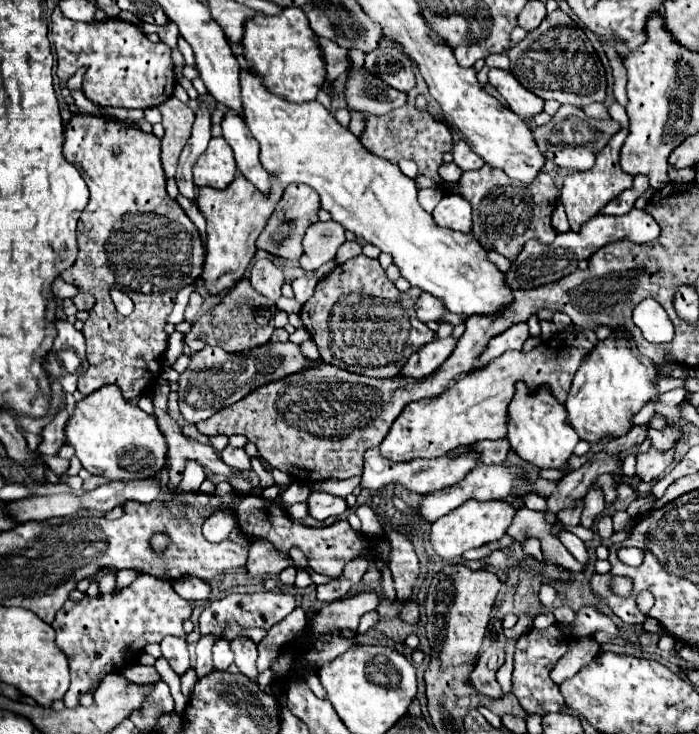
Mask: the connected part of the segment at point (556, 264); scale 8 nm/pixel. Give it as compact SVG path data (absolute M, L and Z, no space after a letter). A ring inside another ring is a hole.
M631 209L627 215L621 217L609 217L609 215L595 215L589 219L589 223L581 225L581 231L567 231L567 233L557 233L555 241L551 245L545 245L537 239L531 239L525 243L521 253L513 259L511 269L505 273L505 283L515 291L515 289L533 289L541 287L547 283L553 283L577 269L577 261L589 259L599 247L619 241L619 239L629 239L633 243L647 243L659 235L659 225L651 219L649 213Z

